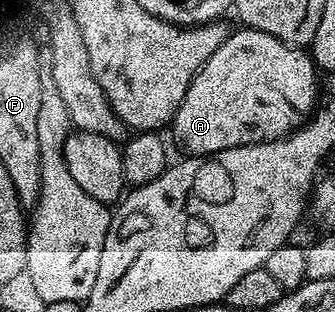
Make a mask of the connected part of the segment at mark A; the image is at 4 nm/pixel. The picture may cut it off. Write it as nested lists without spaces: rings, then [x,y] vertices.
[[[241,27],[210,54],[178,106],[170,131],[193,156],[209,156],[234,146],[265,144],[299,128],[317,107],[318,69],[303,47],[283,44],[265,32]]]

